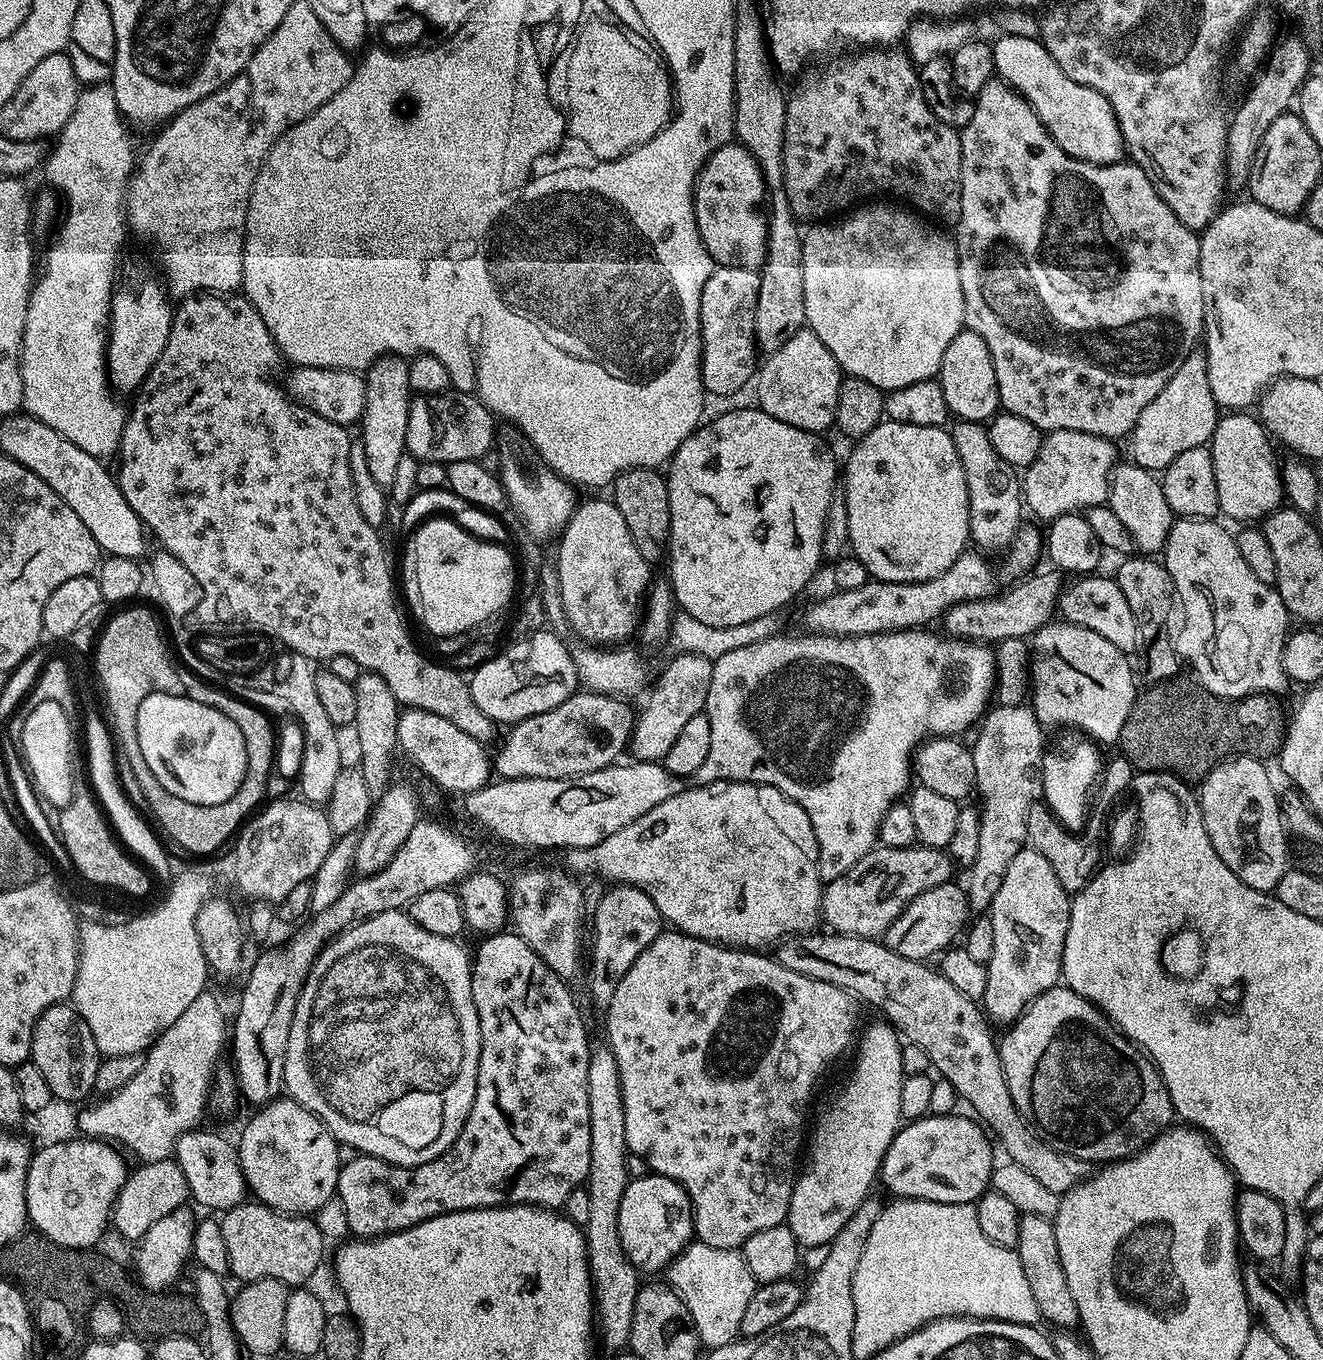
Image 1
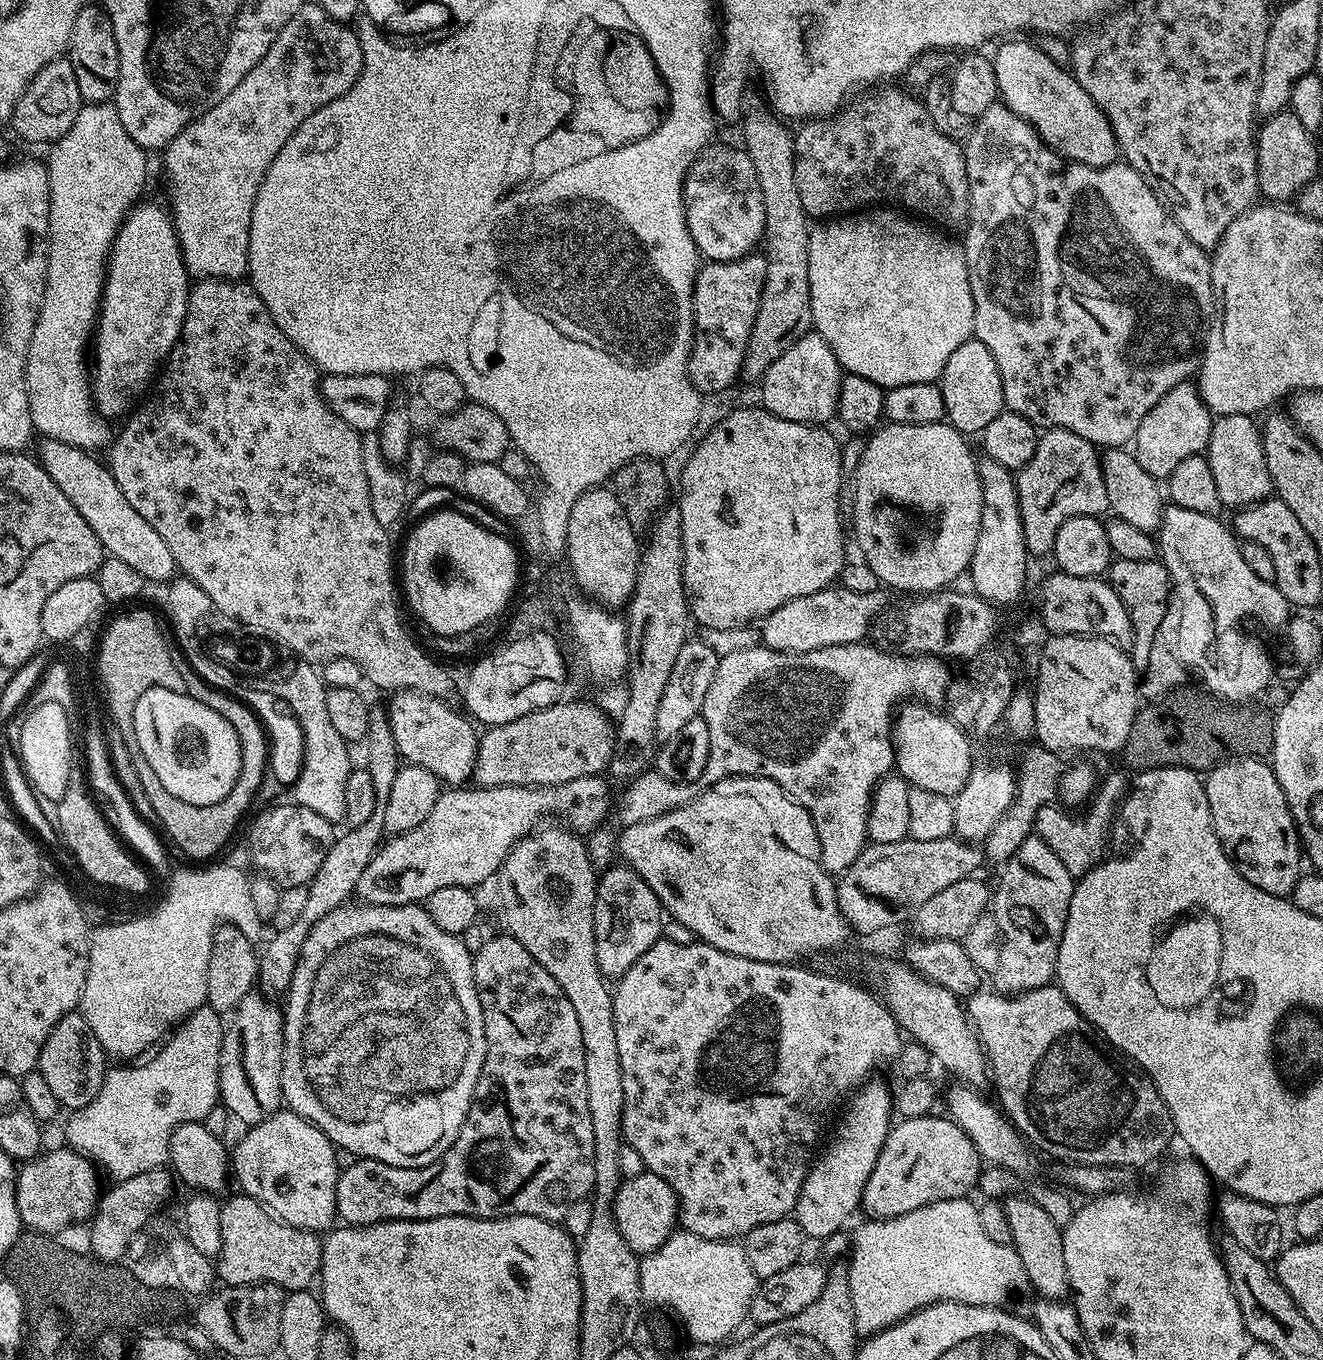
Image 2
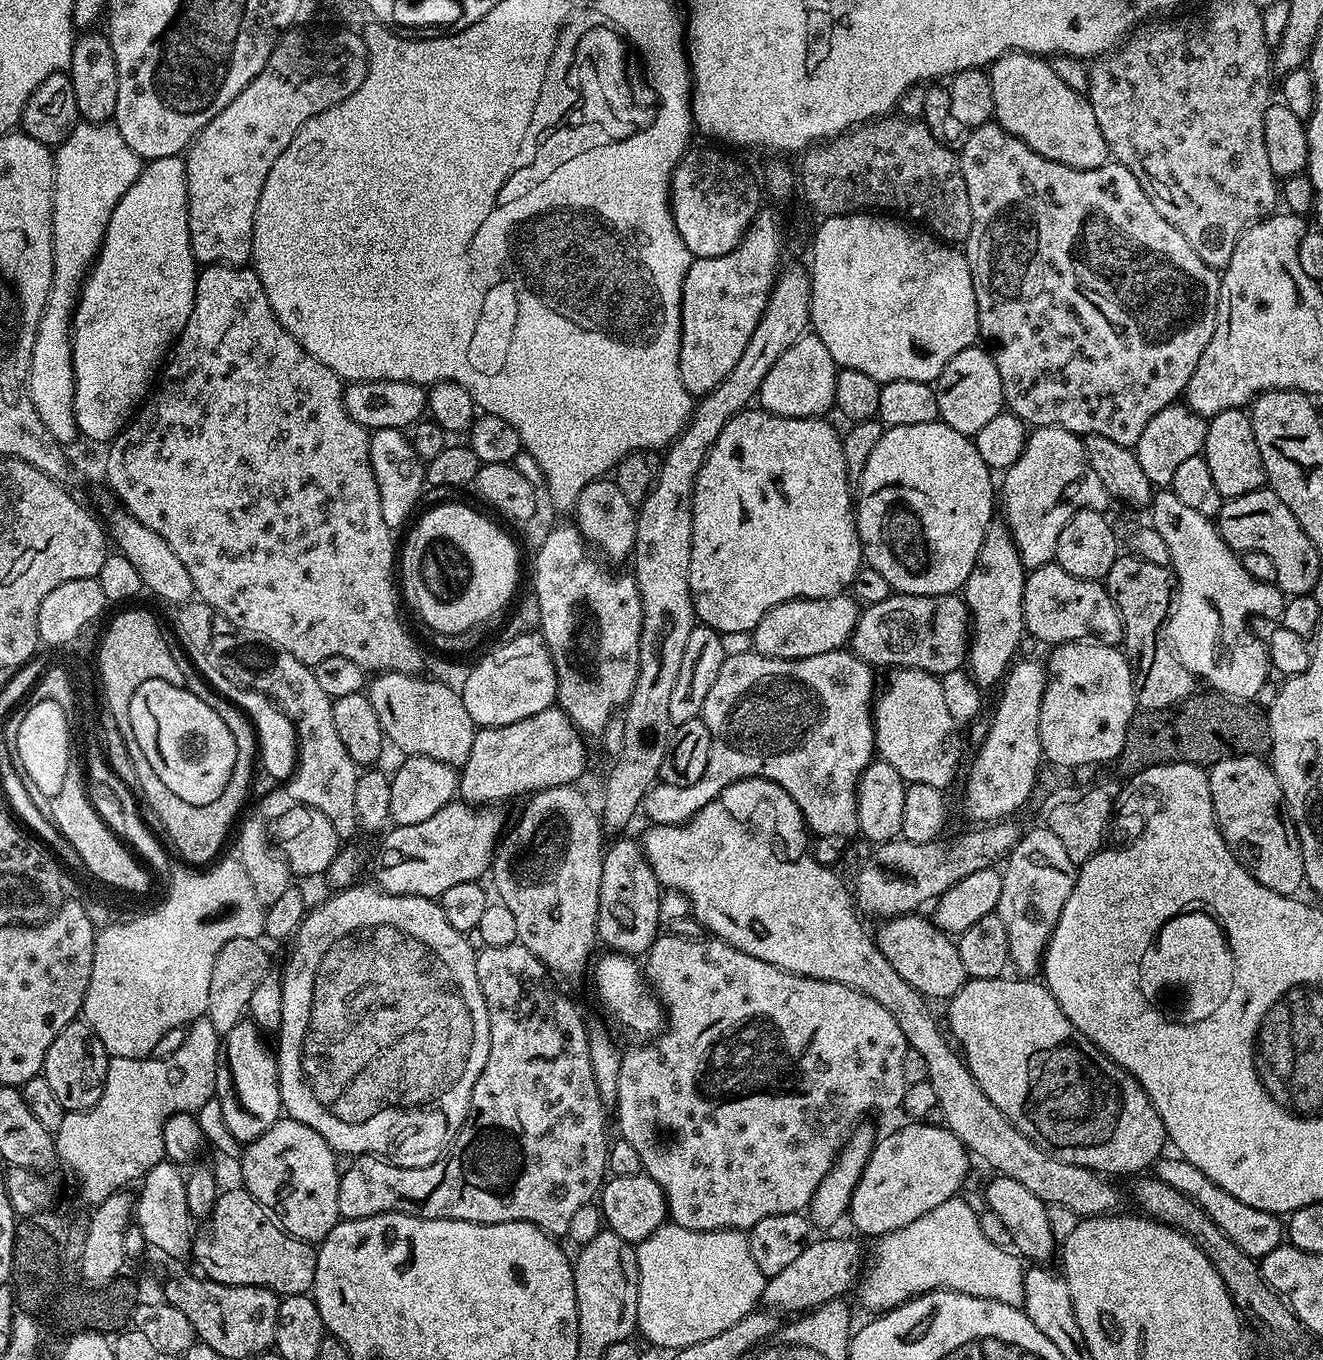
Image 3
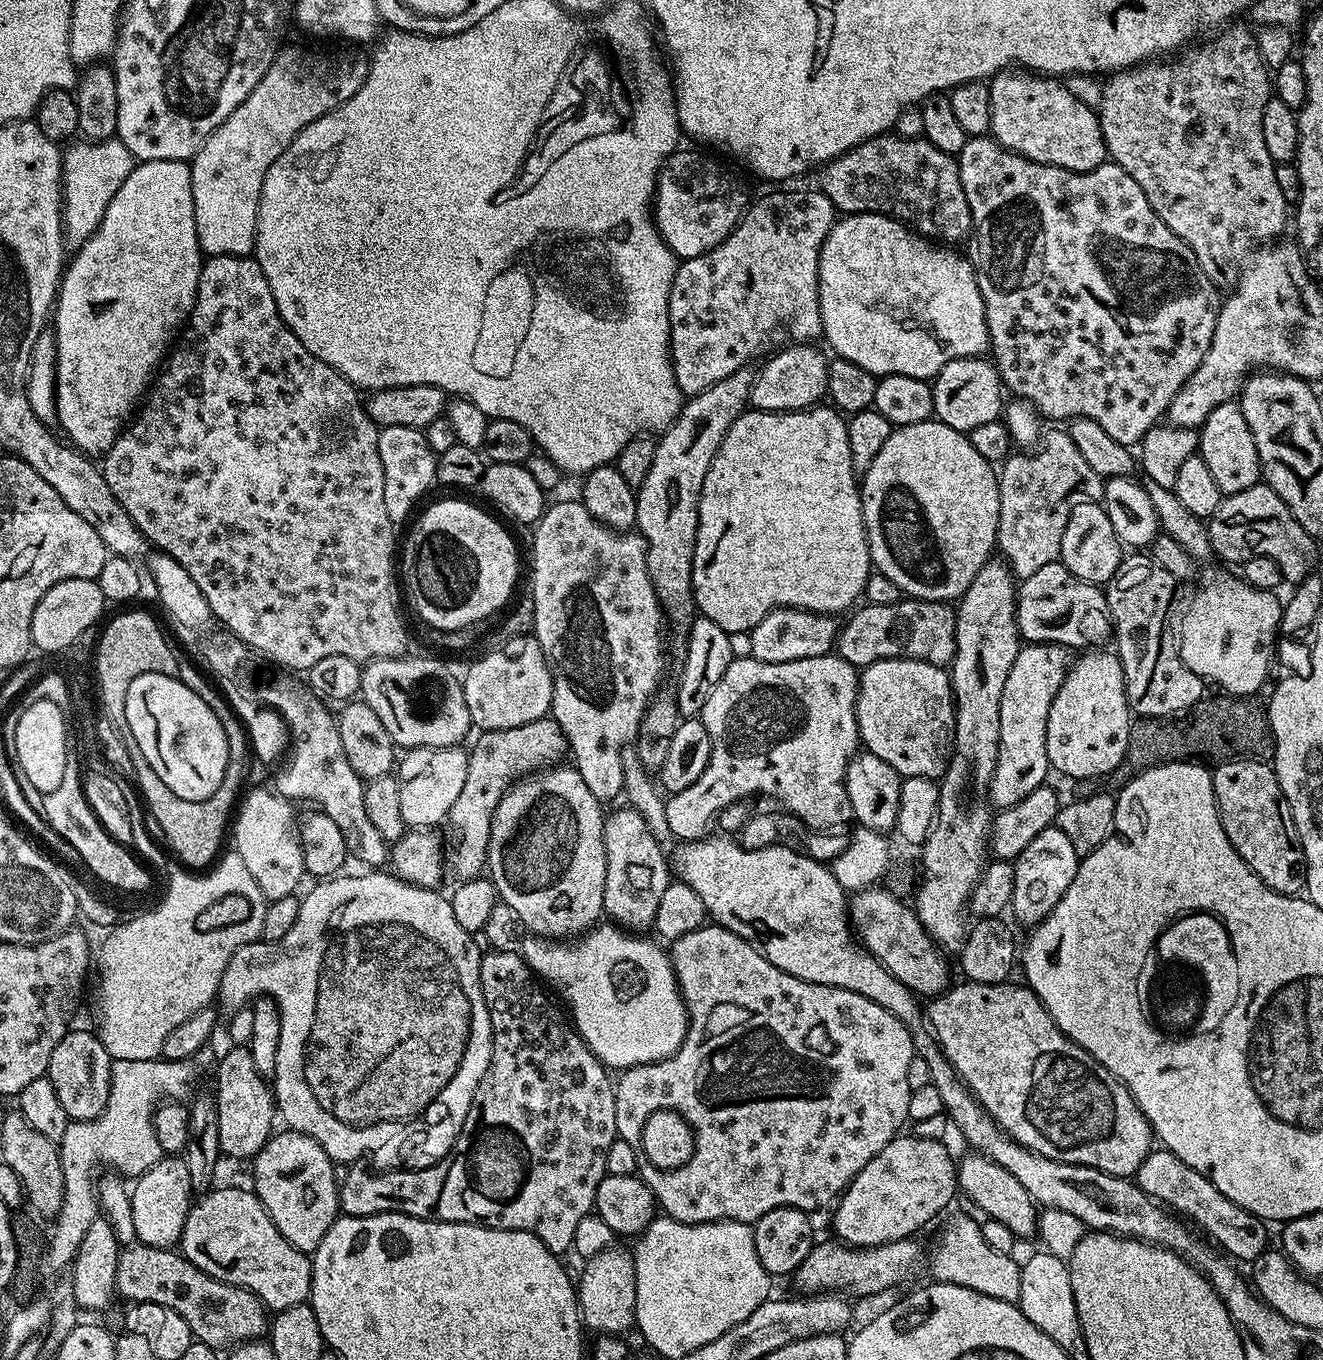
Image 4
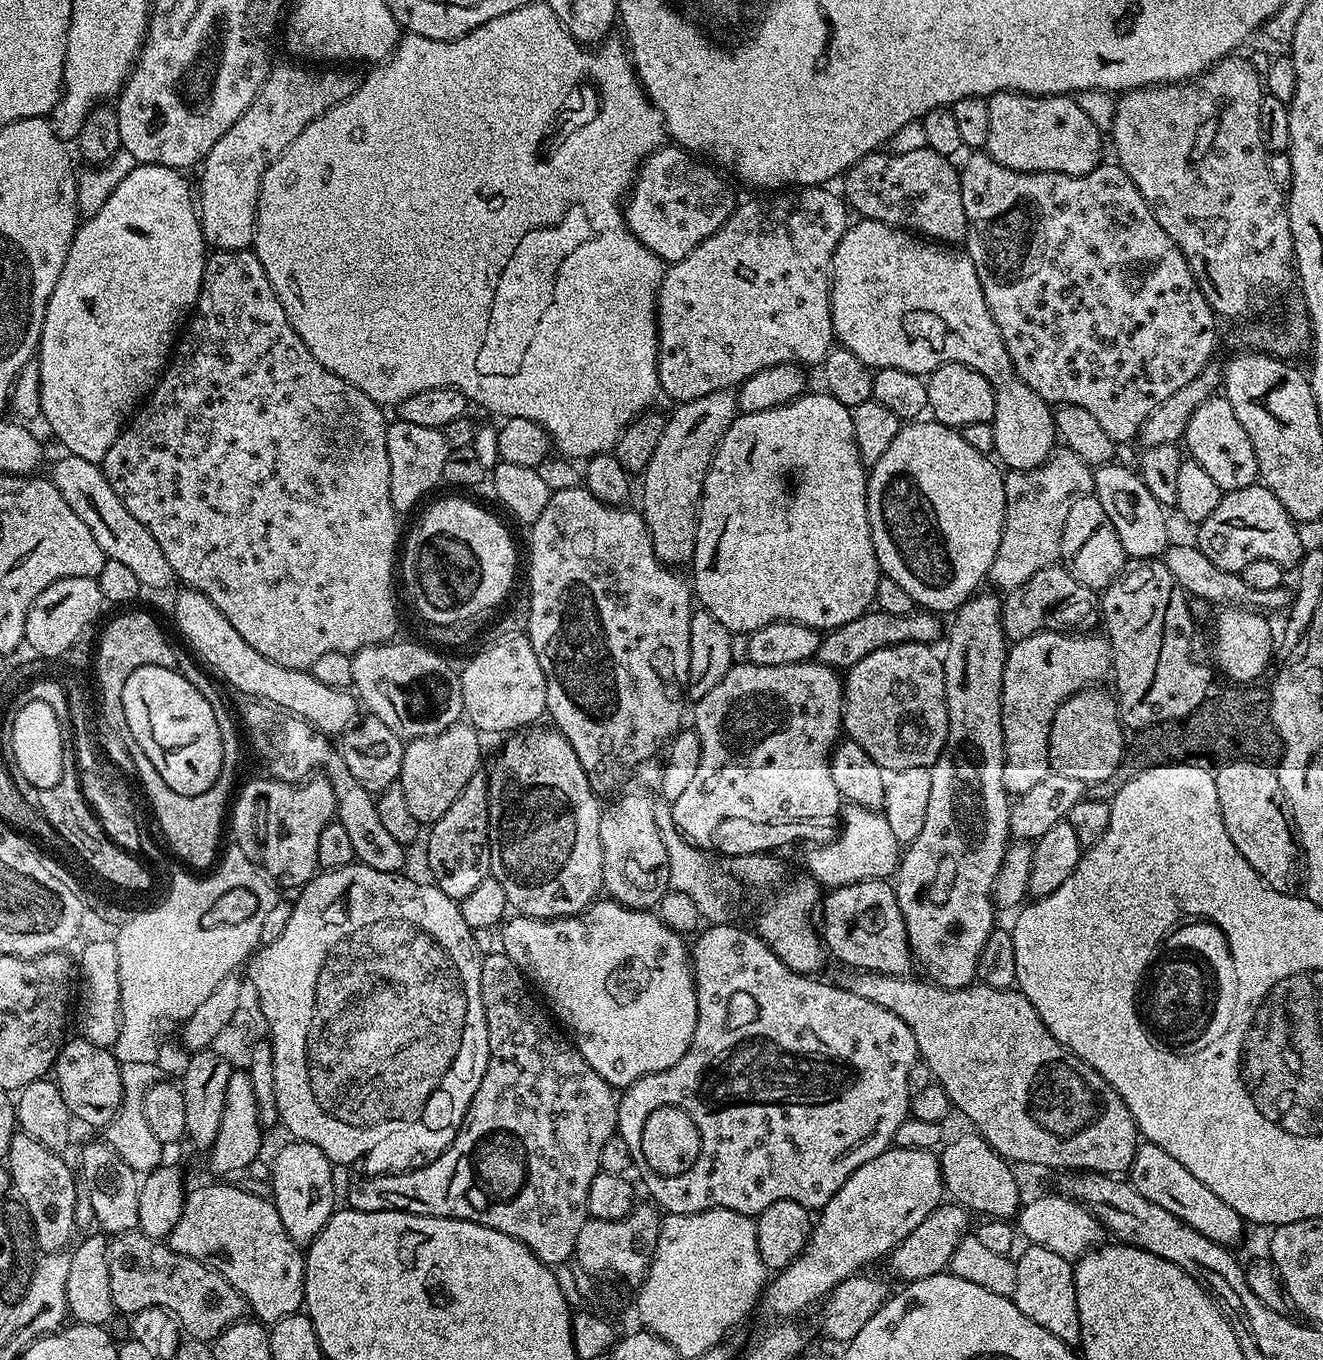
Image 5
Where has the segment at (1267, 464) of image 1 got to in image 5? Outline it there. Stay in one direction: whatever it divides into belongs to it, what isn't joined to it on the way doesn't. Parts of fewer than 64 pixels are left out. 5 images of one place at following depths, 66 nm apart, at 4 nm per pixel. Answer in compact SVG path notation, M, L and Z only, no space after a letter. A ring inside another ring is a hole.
M1213 394L1208 397L1190 418L1182 437L1183 447L1188 447L1187 455L1218 482L1221 493L1242 490L1246 486L1257 483L1260 471L1254 454L1254 446L1250 442L1250 434L1242 430L1242 422L1234 415L1234 406L1223 394Z

